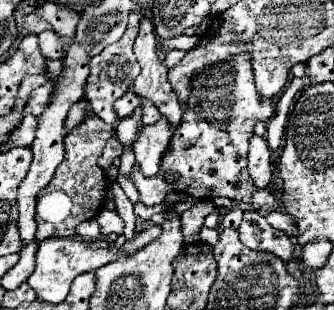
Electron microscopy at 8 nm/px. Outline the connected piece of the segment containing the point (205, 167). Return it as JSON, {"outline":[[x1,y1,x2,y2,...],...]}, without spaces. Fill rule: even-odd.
{"outline":[[233,56,217,68,209,68,197,76,197,94,191,96,191,104,181,120,181,128,171,138,169,148,161,158,159,172,151,178,141,174,141,168,135,164,131,180,139,190,139,198,145,206,161,204,169,190,181,192,197,200,211,200,217,196,233,198,245,204,251,204,263,216,275,210,275,198,265,190,253,186,253,180,247,172,247,146,253,134,257,120,269,120,275,114,275,106,261,98,255,90,253,70,249,56],[167,174,175,174,175,180,169,180]]}

